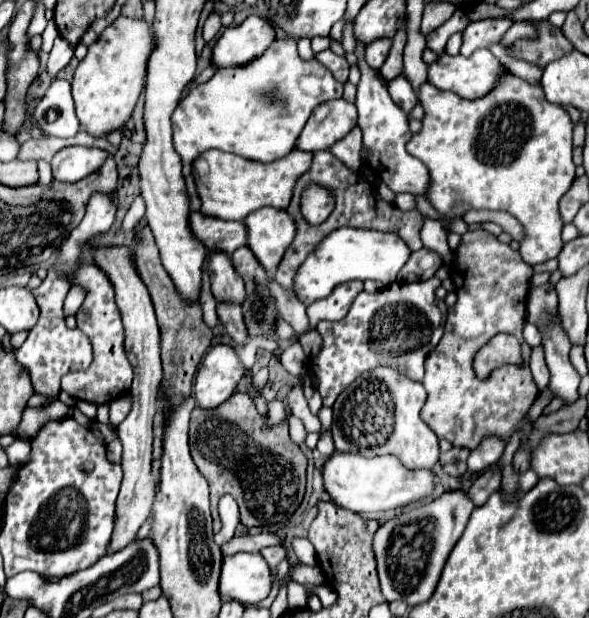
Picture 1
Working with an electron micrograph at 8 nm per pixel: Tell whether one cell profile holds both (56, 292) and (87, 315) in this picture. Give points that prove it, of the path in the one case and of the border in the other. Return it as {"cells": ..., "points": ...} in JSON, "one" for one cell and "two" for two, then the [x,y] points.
{"cells":"two","points":[[71,286],[71,284],[69,283],[69,275],[76,269],[78,262],[80,262],[81,259],[83,259]]}

